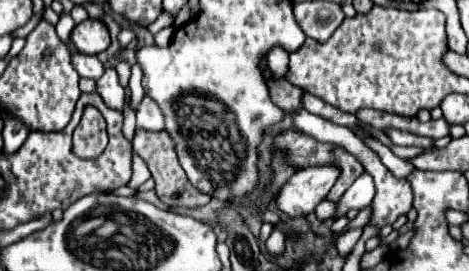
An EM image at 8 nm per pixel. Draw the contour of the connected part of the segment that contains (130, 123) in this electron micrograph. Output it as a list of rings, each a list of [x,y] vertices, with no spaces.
[[[126,90],[126,106],[124,106],[124,128],[122,128],[122,132],[124,132],[126,140],[128,140],[128,142],[132,142],[132,140],[134,140],[134,132],[136,132],[136,114],[130,110],[128,102],[130,102],[130,90]]]

